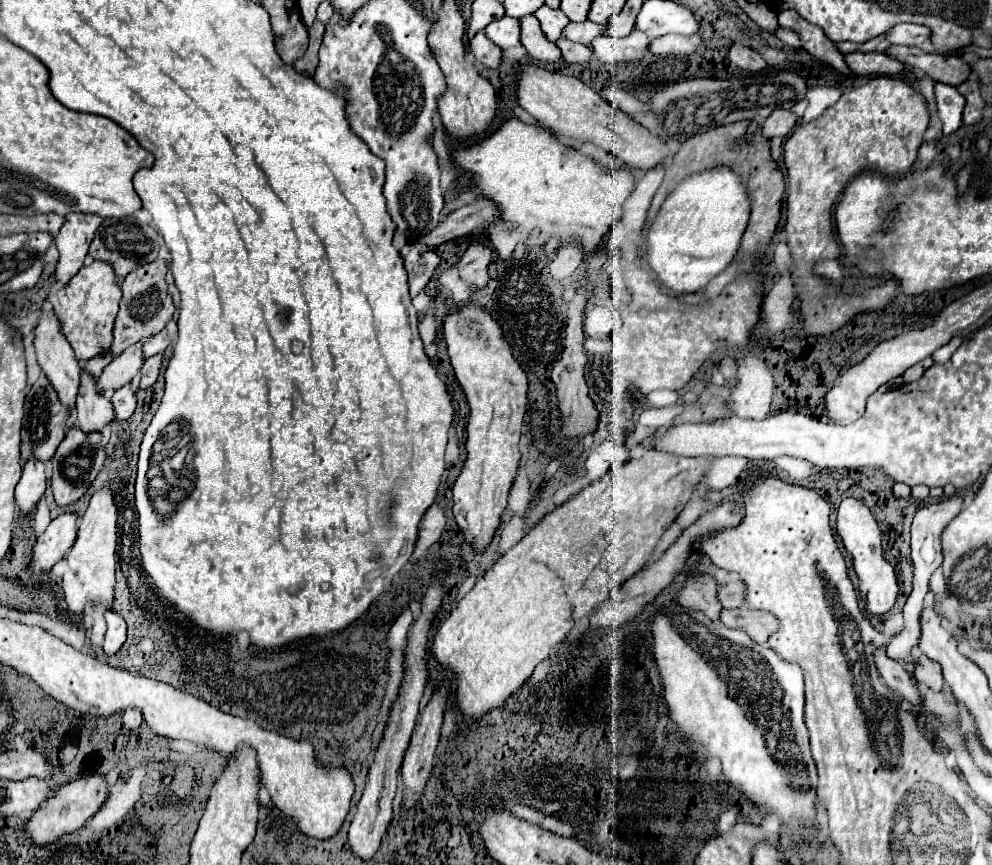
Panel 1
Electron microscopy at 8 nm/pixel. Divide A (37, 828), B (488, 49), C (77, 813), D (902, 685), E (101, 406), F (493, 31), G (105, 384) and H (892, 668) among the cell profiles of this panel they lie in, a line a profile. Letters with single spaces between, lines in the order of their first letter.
A C
B
D H
E
F
G

